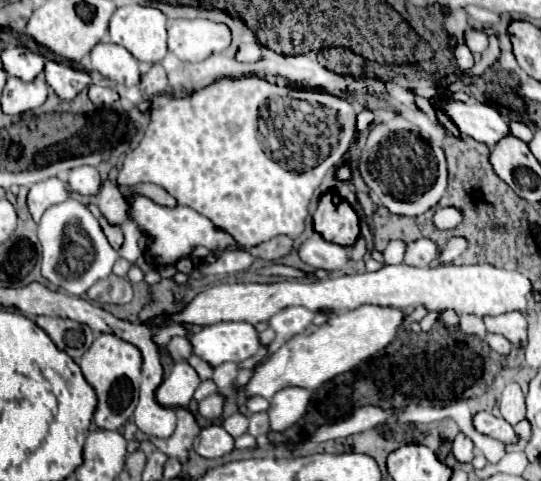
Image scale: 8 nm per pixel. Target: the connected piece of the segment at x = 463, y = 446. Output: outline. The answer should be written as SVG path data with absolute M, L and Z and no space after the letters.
M462 432L454 438L452 442L452 454L458 462L472 462L474 458L474 444L468 436L464 436Z

